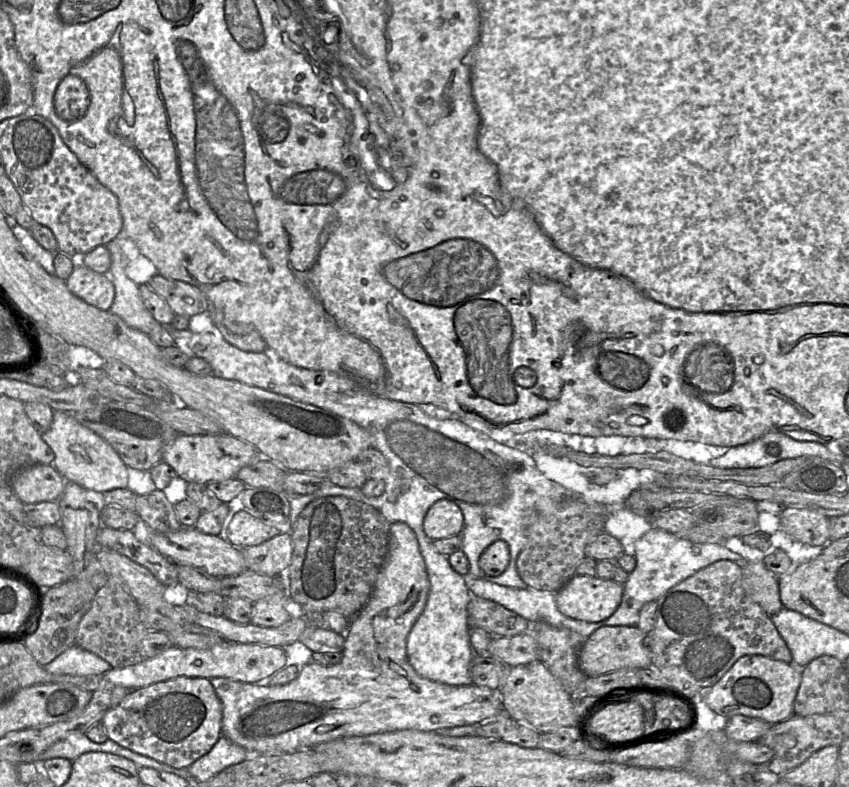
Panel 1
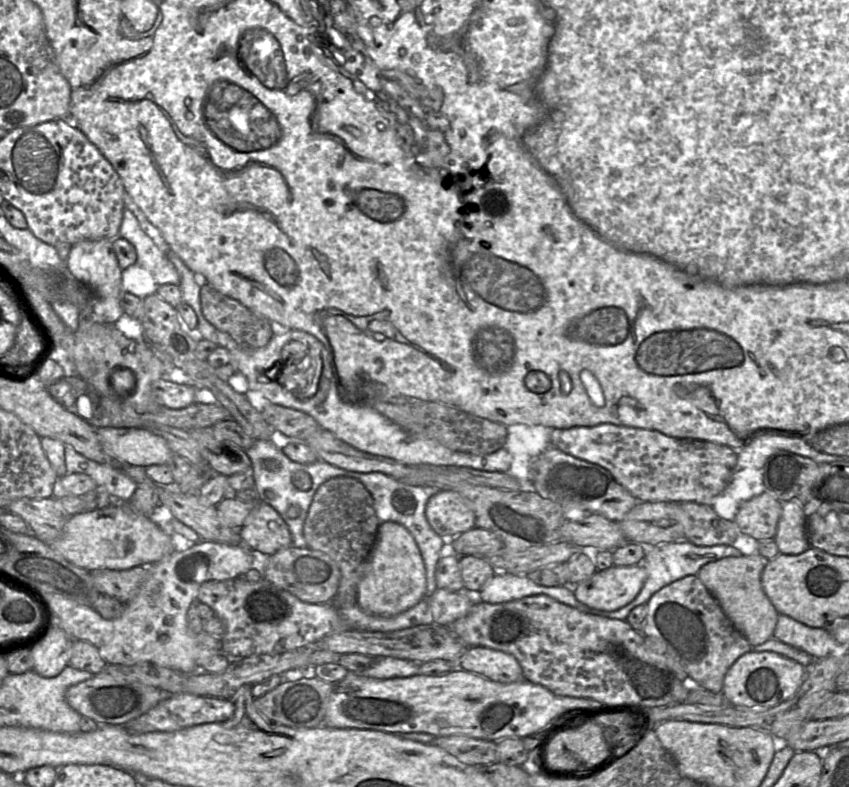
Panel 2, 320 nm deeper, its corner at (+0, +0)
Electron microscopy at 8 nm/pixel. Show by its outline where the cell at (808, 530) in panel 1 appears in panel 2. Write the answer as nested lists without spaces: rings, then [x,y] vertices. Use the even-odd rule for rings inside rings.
[[[765,492],[743,502],[734,522],[742,534],[757,541],[773,540],[781,514],[782,503]]]

